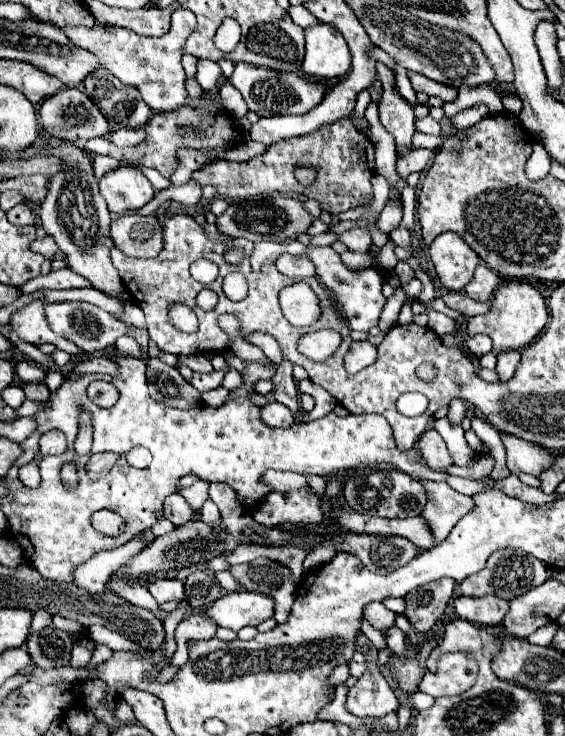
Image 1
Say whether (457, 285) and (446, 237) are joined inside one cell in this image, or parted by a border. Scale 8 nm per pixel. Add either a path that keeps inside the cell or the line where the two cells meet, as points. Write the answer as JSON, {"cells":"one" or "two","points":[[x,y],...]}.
{"cells":"one","points":[[440,260]]}

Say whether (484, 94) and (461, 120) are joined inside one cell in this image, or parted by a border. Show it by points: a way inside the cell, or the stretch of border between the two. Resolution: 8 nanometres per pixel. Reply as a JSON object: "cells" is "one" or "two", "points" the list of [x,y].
{"cells":"two","points":[[451,118],[457,112],[477,104],[486,104],[489,107],[490,113]]}

